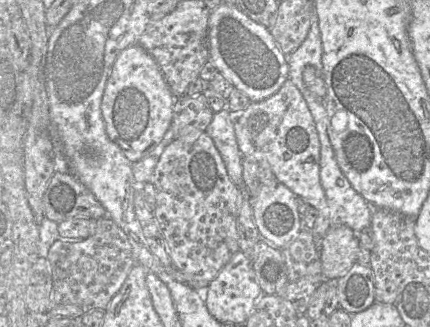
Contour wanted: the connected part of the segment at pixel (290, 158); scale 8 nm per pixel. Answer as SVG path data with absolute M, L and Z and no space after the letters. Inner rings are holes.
M288 78L281 88L270 97L261 101L250 102L240 114L235 116L235 134L243 157L257 163L266 161L278 181L286 185L296 196L303 198L318 211L318 217L311 231L320 248L321 239L331 227L330 209L324 189L320 183L319 135L312 114L300 90Z

